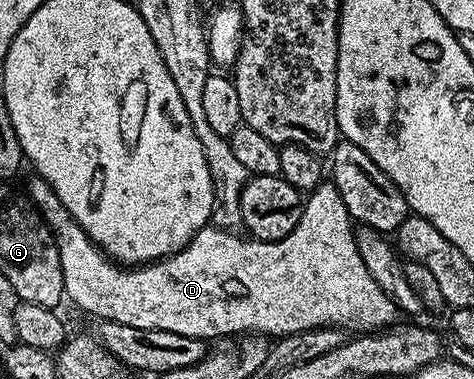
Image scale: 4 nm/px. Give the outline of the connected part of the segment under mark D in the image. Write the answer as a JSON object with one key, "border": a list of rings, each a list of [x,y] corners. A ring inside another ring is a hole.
{"border":[[[31,177],[25,186],[25,194],[39,214],[42,215],[51,233],[55,237],[55,242],[59,244],[59,254],[65,260],[65,274],[63,277],[63,290],[68,300],[72,299],[81,310],[87,315],[96,315],[99,321],[109,323],[120,323],[121,325],[129,325],[136,329],[143,330],[165,330],[169,333],[179,333],[182,336],[204,339],[206,341],[222,341],[228,337],[234,337],[244,333],[254,333],[257,335],[266,335],[268,337],[282,337],[292,335],[298,331],[305,329],[313,329],[314,327],[338,327],[346,329],[351,333],[375,333],[380,329],[386,329],[396,322],[397,308],[394,300],[382,291],[377,281],[370,276],[369,269],[365,267],[365,262],[358,253],[355,244],[355,227],[351,214],[347,211],[345,201],[339,195],[339,190],[335,187],[334,182],[324,181],[319,184],[316,191],[310,192],[306,196],[303,205],[303,216],[301,221],[293,229],[293,233],[289,233],[285,238],[278,239],[276,243],[261,243],[258,239],[244,237],[242,234],[236,233],[231,229],[224,229],[214,225],[203,227],[197,232],[193,238],[183,247],[177,254],[168,255],[166,259],[161,259],[146,265],[139,265],[132,269],[127,265],[120,265],[114,262],[108,255],[100,249],[97,244],[87,236],[85,229],[81,229],[81,225],[77,225],[77,221],[69,213],[69,209],[65,209],[65,205],[61,205],[61,197],[57,197],[57,193],[53,193],[53,189],[46,183],[44,179]]]}

